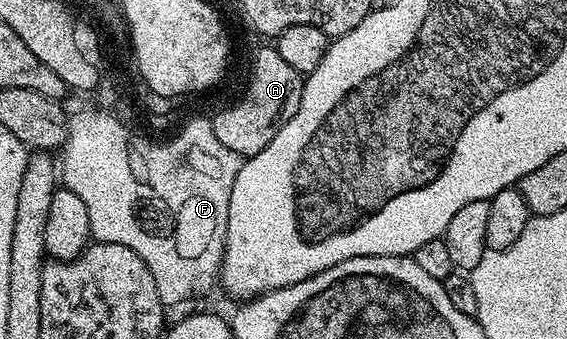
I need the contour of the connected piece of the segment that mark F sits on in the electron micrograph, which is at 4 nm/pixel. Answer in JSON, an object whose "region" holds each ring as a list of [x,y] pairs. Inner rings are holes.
{"region":[[[93,108],[82,109],[69,118],[70,131],[60,150],[61,184],[80,195],[84,207],[88,207],[91,238],[120,243],[136,251],[148,271],[152,271],[152,279],[156,279],[156,291],[160,291],[163,306],[178,305],[213,285],[215,288],[226,246],[228,199],[232,199],[232,183],[236,183],[243,157],[236,151],[228,151],[228,147],[216,139],[209,116],[192,118],[179,137],[161,145],[138,133],[130,133],[121,116],[105,108]]]}

